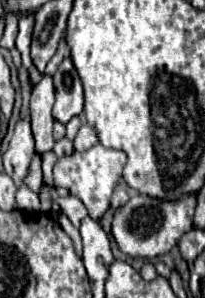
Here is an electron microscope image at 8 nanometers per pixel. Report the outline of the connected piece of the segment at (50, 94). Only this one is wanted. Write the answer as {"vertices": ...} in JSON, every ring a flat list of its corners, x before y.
{"vertices":[[44,77,34,89,30,99,32,113,32,133,36,139,36,151,44,153,54,147,52,137,52,107,54,107,54,87,52,79]]}

